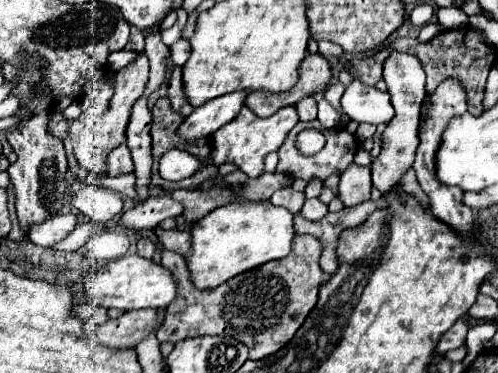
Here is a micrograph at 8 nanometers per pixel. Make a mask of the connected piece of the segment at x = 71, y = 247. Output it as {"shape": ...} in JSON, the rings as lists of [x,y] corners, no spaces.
{"shape":[[[93,222],[80,224],[65,239],[52,246],[52,248],[59,251],[76,251],[86,244],[91,235],[103,231],[103,226]]]}

